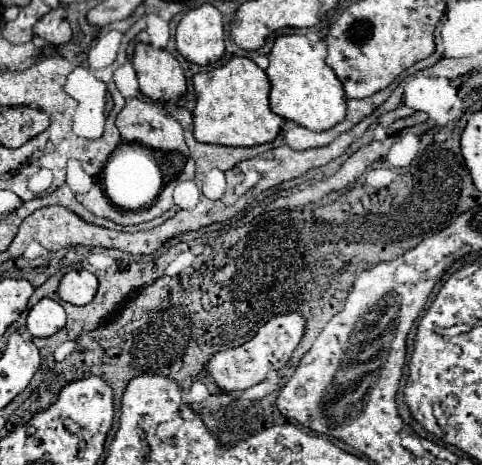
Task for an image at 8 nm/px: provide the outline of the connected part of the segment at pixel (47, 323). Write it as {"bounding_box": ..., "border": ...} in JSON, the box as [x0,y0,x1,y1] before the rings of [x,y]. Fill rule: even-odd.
{"bounding_box":[26,298,66,336],"border":[[[42,298],[36,306],[30,308],[26,326],[32,336],[52,336],[66,324],[66,312],[64,308],[52,300],[52,298]]]}

